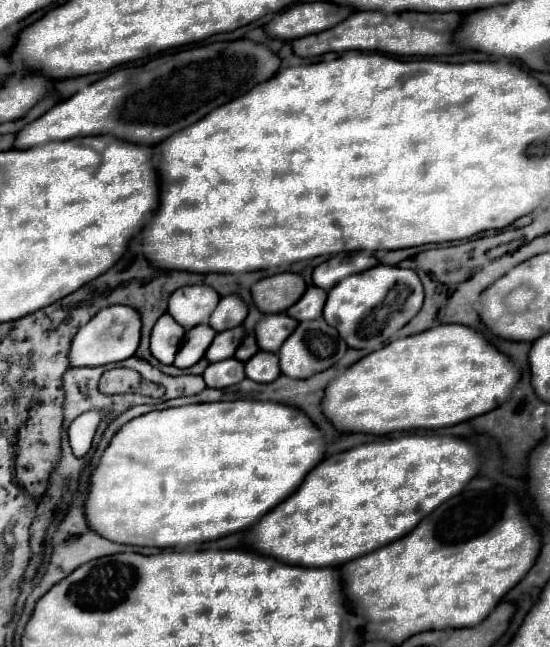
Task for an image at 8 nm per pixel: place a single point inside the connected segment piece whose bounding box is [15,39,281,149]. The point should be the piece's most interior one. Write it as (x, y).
(144, 104)

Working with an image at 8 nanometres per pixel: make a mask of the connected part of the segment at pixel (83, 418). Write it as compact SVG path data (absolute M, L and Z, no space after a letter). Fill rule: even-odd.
M83 413L69 425L67 433L69 433L69 443L75 457L83 457L91 449L91 441L103 417L105 417L103 413Z

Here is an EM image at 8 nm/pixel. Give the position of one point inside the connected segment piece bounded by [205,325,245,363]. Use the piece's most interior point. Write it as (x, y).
(225, 344)

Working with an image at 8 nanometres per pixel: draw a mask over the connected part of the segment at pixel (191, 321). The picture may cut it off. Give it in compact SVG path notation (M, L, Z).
M187 285L177 289L169 299L169 313L185 329L207 323L219 303L219 295L209 285Z

